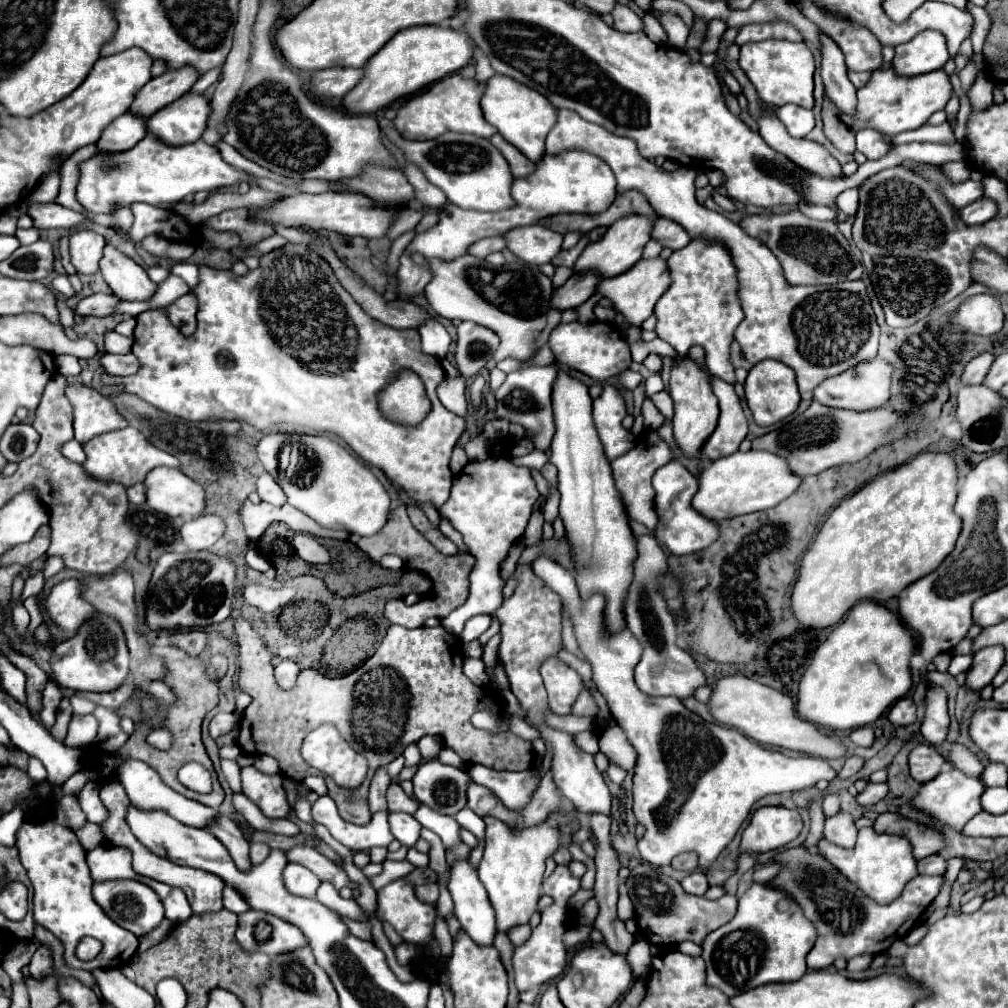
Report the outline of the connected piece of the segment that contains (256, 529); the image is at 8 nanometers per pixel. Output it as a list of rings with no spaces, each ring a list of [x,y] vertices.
[[[248,500],[242,506],[240,516],[242,516],[242,522],[246,526],[250,540],[258,540],[264,534],[264,530],[270,526],[270,504],[266,504],[266,502],[252,504]]]

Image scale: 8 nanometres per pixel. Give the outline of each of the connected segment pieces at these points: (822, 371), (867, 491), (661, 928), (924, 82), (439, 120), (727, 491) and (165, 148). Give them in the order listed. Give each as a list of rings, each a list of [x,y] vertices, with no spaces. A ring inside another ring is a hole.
[[[558,110],[558,122],[546,136],[546,152],[558,154],[570,148],[580,148],[600,156],[612,168],[618,182],[618,192],[626,192],[630,188],[642,190],[658,216],[674,218],[692,234],[692,238],[704,234],[710,240],[720,240],[728,246],[738,266],[740,300],[746,314],[738,326],[736,342],[742,346],[742,352],[750,364],[772,358],[790,366],[796,372],[798,388],[804,394],[812,392],[822,380],[876,356],[880,328],[876,324],[876,316],[866,294],[866,284],[862,280],[826,284],[822,290],[792,288],[784,278],[778,258],[768,246],[746,234],[738,224],[720,212],[708,210],[696,202],[696,172],[692,168],[682,166],[674,172],[658,168],[654,162],[640,156],[632,138],[622,138],[598,124],[590,124],[576,112]]]
[[[920,452],[914,460],[876,476],[854,496],[832,510],[820,528],[816,542],[806,550],[800,562],[800,576],[792,590],[794,616],[808,628],[828,628],[860,600],[886,602],[898,596],[908,584],[934,572],[938,564],[954,550],[962,530],[962,518],[954,512],[956,502],[956,462],[946,452]]]
[[[638,864],[636,868],[632,868],[632,874],[626,884],[630,900],[636,908],[636,922],[640,924],[640,934],[656,946],[672,946],[686,940],[702,944],[710,932],[718,930],[734,918],[738,906],[736,896],[722,896],[718,900],[692,896],[684,892],[678,880],[654,872],[650,864]]]
[[[894,68],[888,70],[874,70],[870,80],[858,88],[858,106],[856,106],[856,114],[848,116],[842,114],[836,104],[824,96],[824,104],[822,104],[822,122],[824,122],[824,134],[828,136],[828,140],[842,152],[852,154],[854,152],[854,136],[856,132],[864,130],[864,128],[872,128],[878,130],[880,134],[892,138],[900,132],[906,130],[916,130],[922,124],[928,122],[928,118],[938,112],[944,110],[946,102],[950,100],[952,94],[952,84],[946,76],[946,72],[936,70],[936,72],[928,72],[928,74],[918,74],[918,76],[898,76],[894,72]],[[836,118],[840,124],[834,124]]]
[[[460,74],[444,76],[442,80],[434,82],[424,92],[408,98],[400,108],[396,118],[392,120],[396,130],[410,140],[430,140],[434,136],[440,136],[442,132],[468,132],[480,138],[490,138],[496,128],[484,122],[482,110],[480,110],[480,96],[484,92],[484,84],[478,84],[476,80],[466,80]]]
[[[738,450],[730,456],[712,462],[702,472],[698,482],[700,488],[692,500],[692,506],[706,518],[720,522],[726,516],[738,516],[774,508],[776,504],[780,504],[782,500],[786,500],[790,494],[796,492],[802,478],[788,468],[788,462],[782,456],[776,456],[766,450],[748,450],[748,452]]]
[[[148,134],[134,148],[126,152],[96,152],[92,158],[78,164],[80,180],[76,186],[78,202],[96,214],[112,212],[114,204],[130,206],[134,202],[146,202],[158,208],[170,208],[172,202],[180,202],[200,190],[214,192],[224,186],[232,186],[246,180],[248,174],[226,164],[216,146],[204,140],[170,146]],[[80,192],[80,194],[78,194]]]

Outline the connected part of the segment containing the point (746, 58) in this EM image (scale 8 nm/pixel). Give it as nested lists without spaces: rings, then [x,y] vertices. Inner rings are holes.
[[[766,40],[766,42],[748,42],[740,48],[740,68],[746,72],[758,96],[766,104],[784,106],[784,104],[798,104],[802,108],[814,106],[814,56],[804,42],[782,42],[782,40]]]

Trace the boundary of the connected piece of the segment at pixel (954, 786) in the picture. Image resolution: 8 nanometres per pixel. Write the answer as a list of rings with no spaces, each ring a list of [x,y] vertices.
[[[954,768],[954,770],[944,770],[934,780],[922,784],[922,788],[912,804],[916,808],[924,810],[926,814],[930,814],[934,820],[940,820],[940,822],[952,826],[954,830],[962,830],[970,818],[974,818],[978,812],[982,812],[982,804],[980,804],[982,792],[984,792],[984,784],[978,778],[958,772]]]

